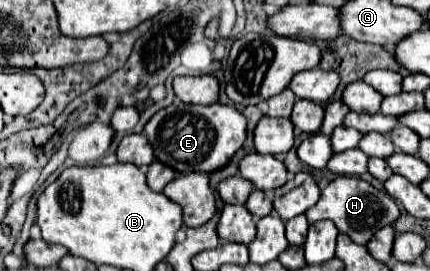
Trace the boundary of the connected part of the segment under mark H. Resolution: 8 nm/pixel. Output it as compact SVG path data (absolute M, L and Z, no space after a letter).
M337 177L321 191L321 199L305 215L309 223L331 219L339 233L347 233L355 243L365 245L375 233L375 229L393 225L393 221L399 217L399 207L385 191L375 189L373 185L359 177Z

